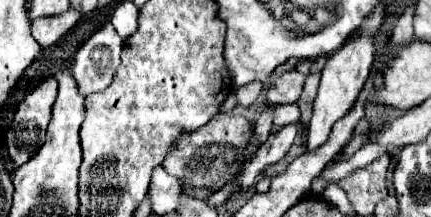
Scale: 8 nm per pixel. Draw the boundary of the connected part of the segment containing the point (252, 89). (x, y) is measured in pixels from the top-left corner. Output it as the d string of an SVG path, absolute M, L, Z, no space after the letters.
M253 82L253 84L247 84L245 88L233 90L233 94L235 94L235 98L237 98L237 104L241 104L241 106L251 106L251 104L257 100L257 96L261 94L261 90L263 90L263 84L261 84L261 82Z

